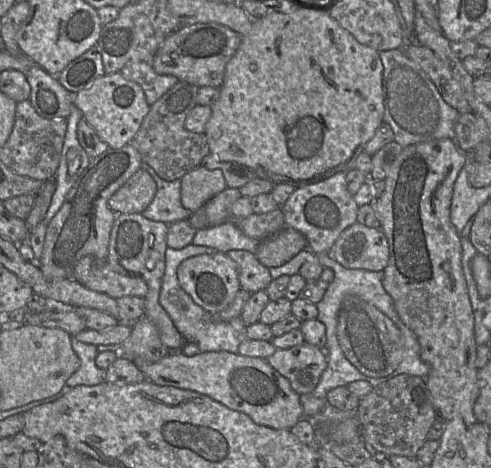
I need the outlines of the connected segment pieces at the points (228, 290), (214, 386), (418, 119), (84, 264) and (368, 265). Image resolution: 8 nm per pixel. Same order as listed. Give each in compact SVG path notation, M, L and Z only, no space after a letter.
M222 252L198 255L184 260L178 266L177 275L183 290L196 304L213 316L225 310L241 290L238 264Z
M172 351L157 362L150 363L136 358L134 364L147 380L157 385L173 386L207 395L232 410L248 415L256 424L262 426L290 430L304 416L301 396L264 358L227 351L200 352L194 356Z
M402 48L380 51L383 64L383 123L390 125L394 141L403 148L441 138L455 140L454 124L459 112L450 106L421 67L408 58Z
M85 256L74 267L73 279L84 287L114 299L124 296L145 298L148 286L140 276L122 275L113 271L108 261Z
M355 222L340 234L329 254L345 268L378 272L388 265L389 244L381 228Z

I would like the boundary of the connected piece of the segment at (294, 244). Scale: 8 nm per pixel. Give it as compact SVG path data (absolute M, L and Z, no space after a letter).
M285 227L261 241L254 254L265 267L275 268L289 262L305 249L308 249L306 237L295 229Z

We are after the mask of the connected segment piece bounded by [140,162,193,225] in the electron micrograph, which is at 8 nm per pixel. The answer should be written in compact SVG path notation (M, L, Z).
M141 162L140 168L153 178L157 187L155 197L142 215L147 219L167 225L179 220L188 220L193 213L182 206L181 180L165 181L144 162Z

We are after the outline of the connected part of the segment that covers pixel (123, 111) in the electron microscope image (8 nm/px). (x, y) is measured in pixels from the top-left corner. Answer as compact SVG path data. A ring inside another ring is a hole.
M119 73L104 74L74 95L74 105L94 129L99 139L111 149L132 143L143 119L149 112L143 89Z

